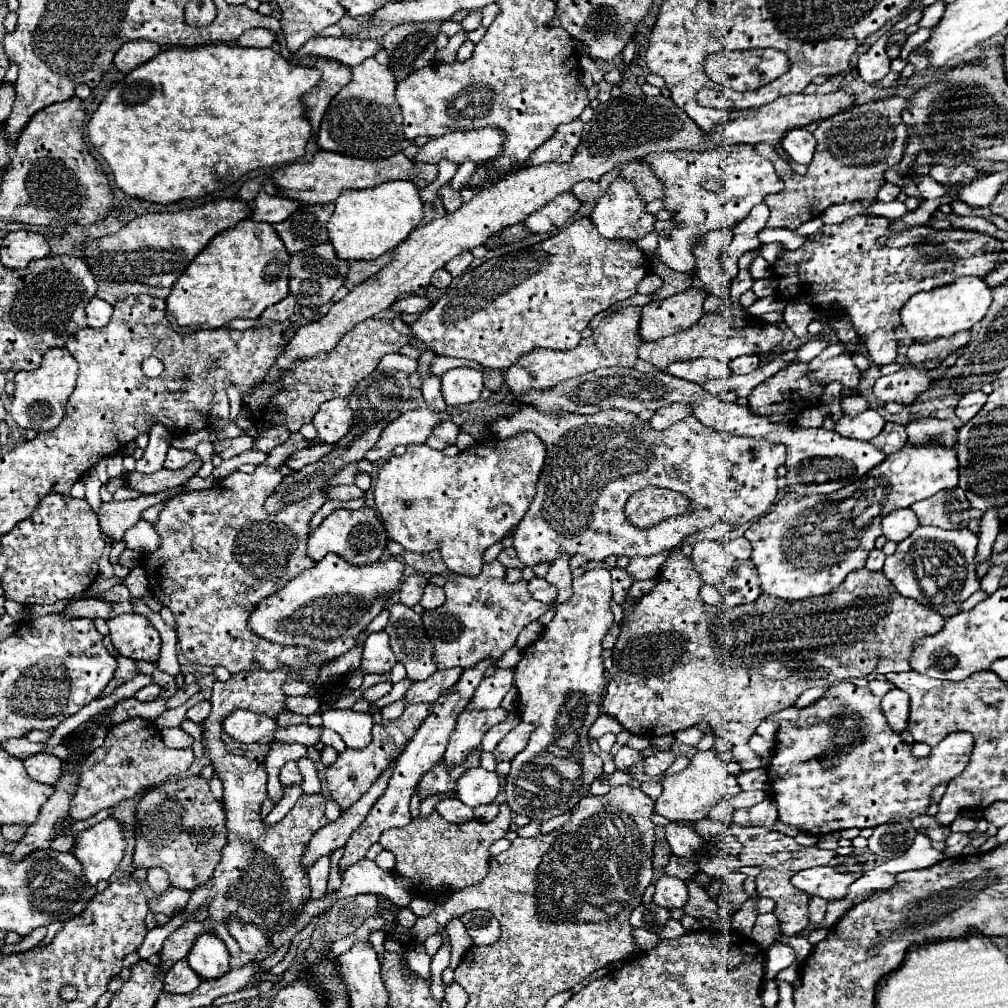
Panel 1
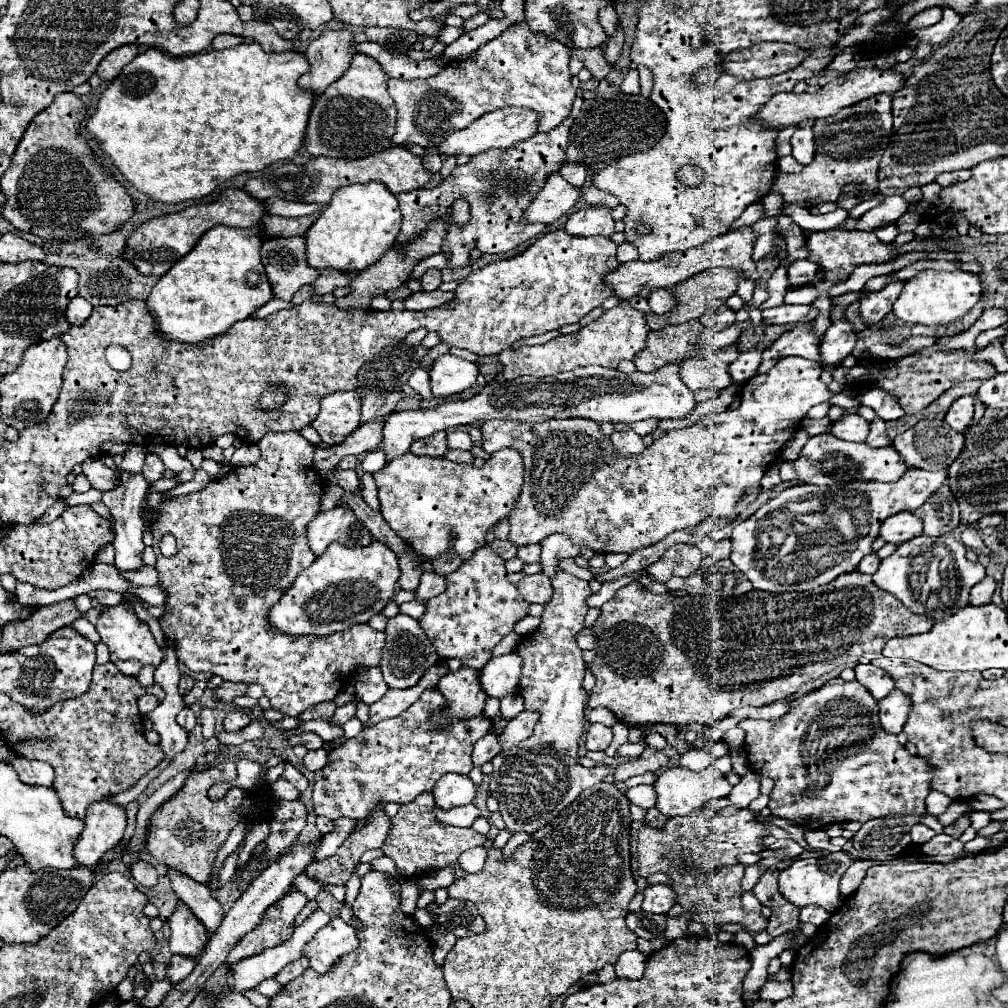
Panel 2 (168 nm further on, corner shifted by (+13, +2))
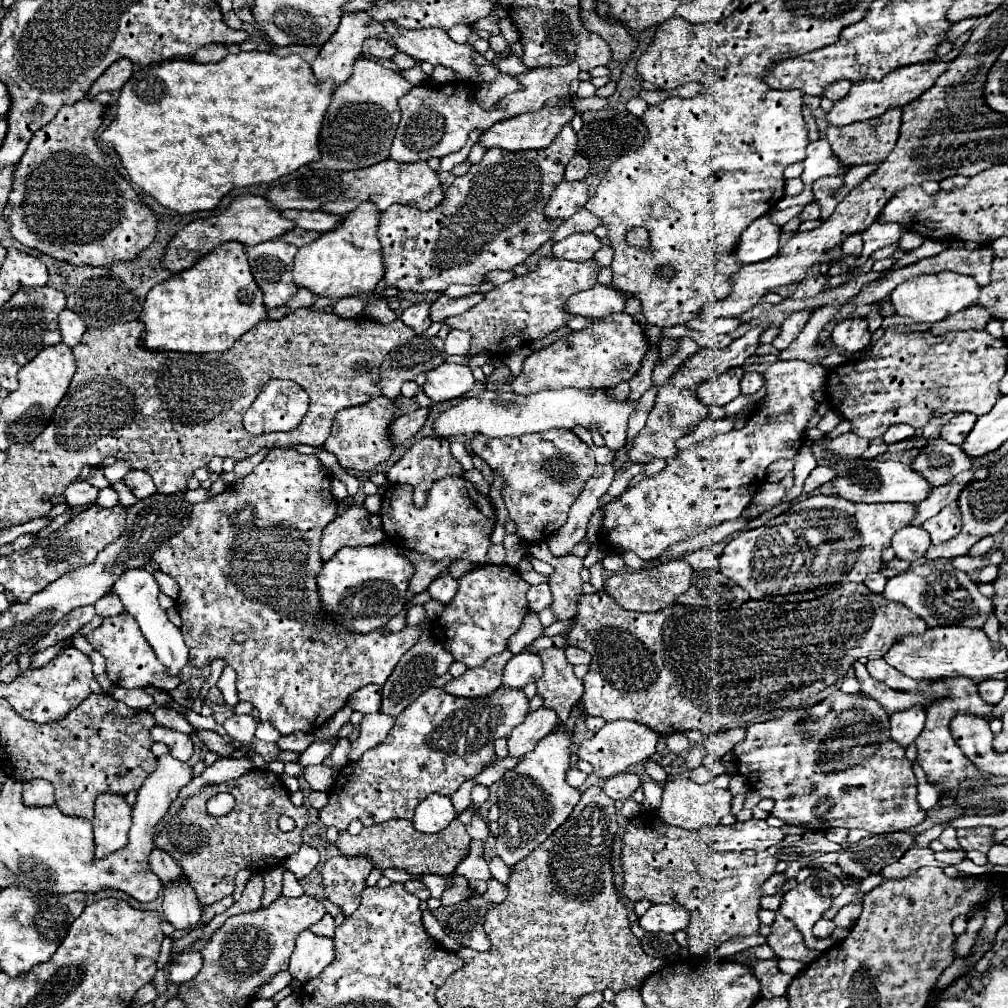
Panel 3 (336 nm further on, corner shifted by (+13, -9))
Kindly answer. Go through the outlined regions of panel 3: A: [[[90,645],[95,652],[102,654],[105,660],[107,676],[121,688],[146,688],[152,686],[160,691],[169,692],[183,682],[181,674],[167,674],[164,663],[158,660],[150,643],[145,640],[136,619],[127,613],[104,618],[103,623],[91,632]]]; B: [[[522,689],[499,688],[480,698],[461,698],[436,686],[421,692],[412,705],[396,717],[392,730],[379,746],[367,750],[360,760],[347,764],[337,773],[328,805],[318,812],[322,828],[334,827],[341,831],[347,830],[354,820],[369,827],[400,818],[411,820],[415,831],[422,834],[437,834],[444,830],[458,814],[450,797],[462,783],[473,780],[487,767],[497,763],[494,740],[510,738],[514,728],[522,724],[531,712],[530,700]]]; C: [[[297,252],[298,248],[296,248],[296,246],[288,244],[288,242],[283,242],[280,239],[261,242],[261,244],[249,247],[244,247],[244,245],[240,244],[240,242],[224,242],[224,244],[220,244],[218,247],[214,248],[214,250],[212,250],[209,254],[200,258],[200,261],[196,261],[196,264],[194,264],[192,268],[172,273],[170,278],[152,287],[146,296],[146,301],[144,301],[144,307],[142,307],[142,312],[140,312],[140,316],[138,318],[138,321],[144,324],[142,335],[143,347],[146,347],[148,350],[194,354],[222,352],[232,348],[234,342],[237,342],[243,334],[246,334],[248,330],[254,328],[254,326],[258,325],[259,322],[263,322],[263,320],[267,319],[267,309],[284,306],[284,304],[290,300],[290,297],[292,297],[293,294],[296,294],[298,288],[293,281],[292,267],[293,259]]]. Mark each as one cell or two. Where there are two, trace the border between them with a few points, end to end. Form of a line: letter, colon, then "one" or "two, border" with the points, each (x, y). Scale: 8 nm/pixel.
A: one
B: two, border (449, 797), (441, 794), (428, 795), (412, 810), (411, 821)
C: two, border (245, 247), (245, 256), (251, 276), (262, 293), (263, 305), (266, 309)

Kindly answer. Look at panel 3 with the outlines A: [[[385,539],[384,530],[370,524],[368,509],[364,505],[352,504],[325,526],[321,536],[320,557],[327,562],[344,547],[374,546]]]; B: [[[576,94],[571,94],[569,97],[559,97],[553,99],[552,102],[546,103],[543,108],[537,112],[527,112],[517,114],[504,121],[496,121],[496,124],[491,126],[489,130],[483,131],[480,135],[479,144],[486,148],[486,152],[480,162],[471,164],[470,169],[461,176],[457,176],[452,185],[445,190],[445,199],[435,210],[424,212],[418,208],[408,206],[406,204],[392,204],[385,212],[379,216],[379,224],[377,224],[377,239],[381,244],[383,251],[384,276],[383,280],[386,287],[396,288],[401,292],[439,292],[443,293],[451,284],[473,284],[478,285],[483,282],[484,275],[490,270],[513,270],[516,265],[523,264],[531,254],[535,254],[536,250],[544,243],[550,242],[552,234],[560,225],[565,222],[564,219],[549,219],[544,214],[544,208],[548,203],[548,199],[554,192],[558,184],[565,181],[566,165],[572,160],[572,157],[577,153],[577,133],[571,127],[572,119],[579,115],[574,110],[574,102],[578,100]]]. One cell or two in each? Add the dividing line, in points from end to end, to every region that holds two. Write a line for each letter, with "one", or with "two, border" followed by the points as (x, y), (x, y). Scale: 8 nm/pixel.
A: one
B: two, border (570, 125), (566, 124), (545, 147), (515, 151), (494, 146), (486, 149)

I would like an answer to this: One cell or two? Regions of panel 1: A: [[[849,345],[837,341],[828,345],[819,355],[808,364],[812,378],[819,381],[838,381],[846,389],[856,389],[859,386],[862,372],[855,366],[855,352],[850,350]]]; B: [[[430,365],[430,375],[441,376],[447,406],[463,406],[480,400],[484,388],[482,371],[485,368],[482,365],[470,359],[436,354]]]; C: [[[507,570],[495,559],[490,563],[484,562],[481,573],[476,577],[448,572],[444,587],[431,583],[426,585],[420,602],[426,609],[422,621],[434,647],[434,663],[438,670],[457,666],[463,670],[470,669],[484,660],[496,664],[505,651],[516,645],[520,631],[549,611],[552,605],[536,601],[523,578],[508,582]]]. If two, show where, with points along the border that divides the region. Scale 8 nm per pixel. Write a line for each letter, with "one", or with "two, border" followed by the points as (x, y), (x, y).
A: one
B: two, border (481, 372), (470, 366), (456, 366), (449, 368), (441, 377)
C: two, border (443, 587), (444, 601), (439, 606), (426, 610)

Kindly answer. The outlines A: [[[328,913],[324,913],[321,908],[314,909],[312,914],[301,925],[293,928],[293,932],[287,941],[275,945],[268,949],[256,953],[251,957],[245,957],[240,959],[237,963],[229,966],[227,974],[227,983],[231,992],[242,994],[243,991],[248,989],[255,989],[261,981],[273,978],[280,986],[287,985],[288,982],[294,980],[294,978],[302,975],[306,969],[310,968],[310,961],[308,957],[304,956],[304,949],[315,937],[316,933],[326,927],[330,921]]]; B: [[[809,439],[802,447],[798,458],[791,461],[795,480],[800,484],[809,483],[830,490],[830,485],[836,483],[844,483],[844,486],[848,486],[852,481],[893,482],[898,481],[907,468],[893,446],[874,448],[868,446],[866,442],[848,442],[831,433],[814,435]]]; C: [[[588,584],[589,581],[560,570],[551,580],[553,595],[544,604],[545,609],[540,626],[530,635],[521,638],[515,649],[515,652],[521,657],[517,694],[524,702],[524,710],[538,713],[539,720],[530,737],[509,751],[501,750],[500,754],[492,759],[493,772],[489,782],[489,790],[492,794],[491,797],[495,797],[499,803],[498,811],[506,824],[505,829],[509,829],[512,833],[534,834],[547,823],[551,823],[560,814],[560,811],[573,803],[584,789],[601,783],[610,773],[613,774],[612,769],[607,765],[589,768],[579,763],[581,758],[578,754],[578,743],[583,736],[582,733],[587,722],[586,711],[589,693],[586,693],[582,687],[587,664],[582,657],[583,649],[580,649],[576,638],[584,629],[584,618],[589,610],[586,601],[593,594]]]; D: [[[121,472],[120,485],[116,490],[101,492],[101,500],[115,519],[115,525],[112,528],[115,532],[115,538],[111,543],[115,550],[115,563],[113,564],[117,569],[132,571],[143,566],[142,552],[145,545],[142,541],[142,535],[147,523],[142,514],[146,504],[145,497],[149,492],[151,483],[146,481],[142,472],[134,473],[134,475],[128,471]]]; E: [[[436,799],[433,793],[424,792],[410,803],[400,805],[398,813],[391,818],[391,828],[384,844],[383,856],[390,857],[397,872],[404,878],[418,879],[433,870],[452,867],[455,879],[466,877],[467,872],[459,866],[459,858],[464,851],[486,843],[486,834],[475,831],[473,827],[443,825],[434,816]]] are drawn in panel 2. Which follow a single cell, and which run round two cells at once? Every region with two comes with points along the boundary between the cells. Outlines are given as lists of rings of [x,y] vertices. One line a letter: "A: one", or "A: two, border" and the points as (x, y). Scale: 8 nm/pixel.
A: two, border (303, 956), (286, 964), (273, 978)
B: one
C: one
D: one
E: one

